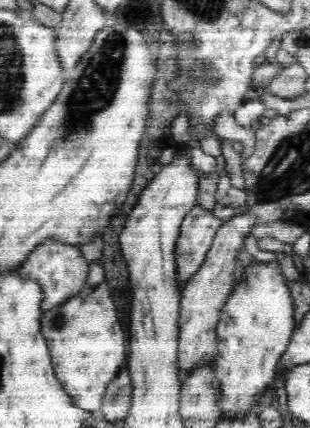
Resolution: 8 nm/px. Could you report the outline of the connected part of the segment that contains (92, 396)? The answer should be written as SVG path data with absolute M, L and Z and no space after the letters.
M102 260L89 264L87 280L82 291L61 303L56 309L43 312L42 335L52 351L56 377L66 383L64 389L72 395L76 406L86 411L101 409L106 385L118 375L127 361L126 333L118 320L116 305L111 298L112 288L107 284Z

